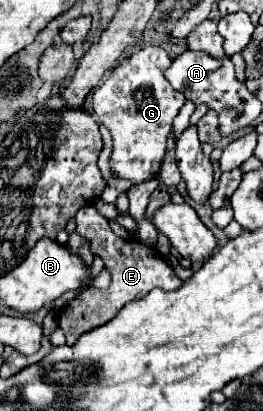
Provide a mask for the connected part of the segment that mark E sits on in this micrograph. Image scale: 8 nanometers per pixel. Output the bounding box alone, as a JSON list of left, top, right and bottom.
[57,205,183,345]

